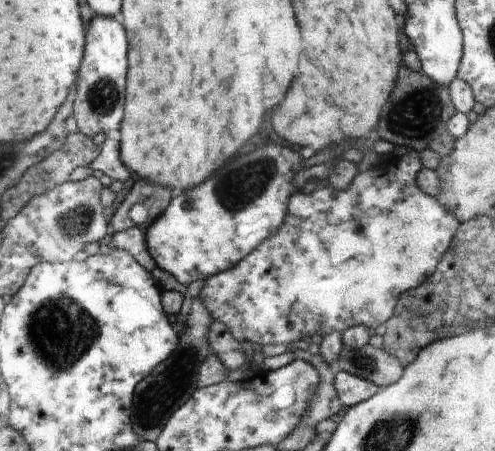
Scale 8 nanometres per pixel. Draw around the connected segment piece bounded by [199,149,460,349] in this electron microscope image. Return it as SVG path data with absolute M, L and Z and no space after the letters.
M410 149L407 154L399 157L395 164L382 166L379 171L375 167L375 170L359 172L346 190L336 190L336 188L327 184L320 184L320 187L310 194L304 194L300 190L294 192L288 200L286 218L284 218L282 226L272 236L262 240L250 254L247 254L238 264L230 267L230 270L219 272L205 280L206 284L202 286L199 297L206 305L206 310L210 312L210 316L224 323L226 328L230 329L234 340L240 342L241 345L245 342L262 344L262 347L265 344L284 344L291 349L293 344L304 336L313 336L316 333L326 336L330 332L342 332L345 328L354 325L376 328L380 324L385 324L394 314L400 295L420 286L428 280L431 274L434 274L438 263L442 260L444 253L452 242L456 228L460 224L458 219L446 212L446 209L442 208L442 205L435 198L422 192L418 182L416 182L416 176L422 168L419 152Z

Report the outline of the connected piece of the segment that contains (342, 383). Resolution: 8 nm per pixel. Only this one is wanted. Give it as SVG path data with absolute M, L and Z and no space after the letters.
M339 371L334 378L334 386L343 404L343 409L353 407L355 404L374 396L380 387L364 378L350 374L346 371Z

